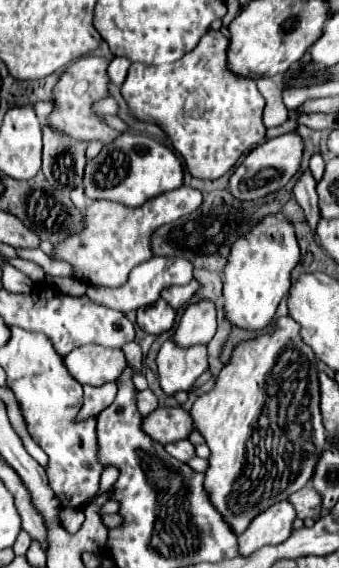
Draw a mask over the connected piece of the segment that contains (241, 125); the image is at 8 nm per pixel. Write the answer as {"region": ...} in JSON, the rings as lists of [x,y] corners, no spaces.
{"region":[[[205,33],[199,45],[185,53],[175,63],[167,65],[143,65],[133,63],[129,75],[121,87],[125,101],[129,103],[133,115],[141,121],[151,121],[159,125],[171,139],[175,151],[183,157],[189,173],[197,179],[219,179],[229,173],[239,157],[259,143],[265,141],[265,125],[261,121],[265,99],[257,89],[257,81],[249,77],[239,77],[227,65],[229,39],[221,33]]]}

